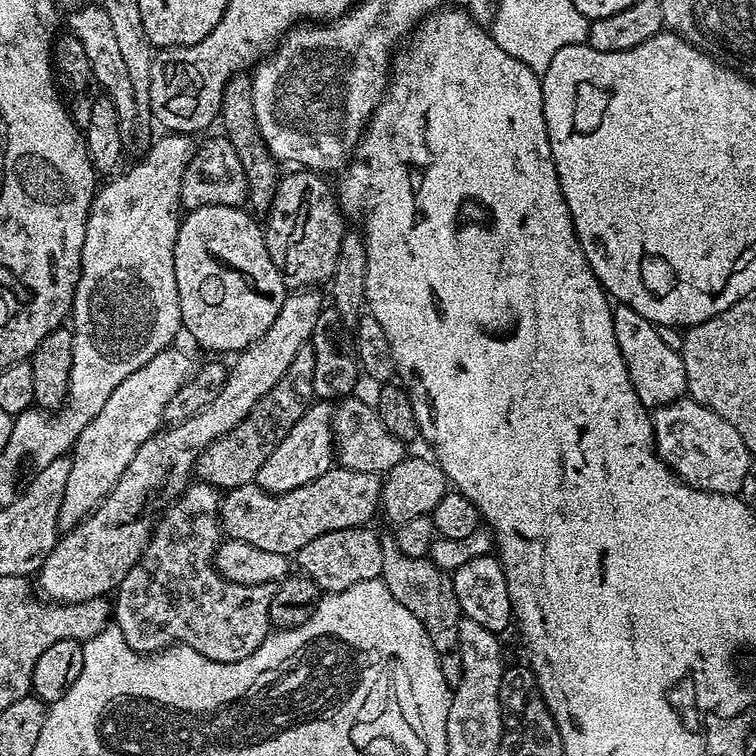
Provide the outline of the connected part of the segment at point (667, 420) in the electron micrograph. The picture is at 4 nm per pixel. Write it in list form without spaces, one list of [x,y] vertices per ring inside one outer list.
[[[681,398],[651,413],[652,436],[656,439],[656,455],[685,484],[703,492],[721,492],[727,496],[739,493],[744,486],[746,470],[754,463],[746,442],[714,410],[691,398]]]

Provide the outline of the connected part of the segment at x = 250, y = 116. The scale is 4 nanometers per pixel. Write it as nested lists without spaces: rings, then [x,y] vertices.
[[[237,74],[229,78],[228,85],[224,87],[222,94],[218,120],[219,123],[224,123],[224,128],[228,131],[225,132],[226,139],[234,146],[234,150],[238,154],[238,162],[242,162],[242,170],[246,174],[248,183],[247,207],[256,214],[267,213],[269,206],[274,202],[278,164],[269,154],[262,134],[258,130],[258,122],[254,118],[251,75]]]

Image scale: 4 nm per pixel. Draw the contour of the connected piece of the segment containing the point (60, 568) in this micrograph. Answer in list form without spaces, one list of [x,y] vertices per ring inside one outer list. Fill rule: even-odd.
[[[289,291],[282,302],[282,310],[278,310],[278,318],[270,322],[270,330],[233,359],[236,361],[228,368],[222,394],[218,394],[206,410],[194,414],[194,418],[161,427],[149,440],[142,442],[138,454],[134,454],[130,466],[126,466],[126,474],[118,478],[112,493],[81,524],[75,524],[57,539],[38,573],[40,588],[49,601],[73,604],[115,593],[122,578],[126,578],[138,558],[142,558],[158,513],[171,504],[193,479],[198,454],[202,454],[210,442],[234,430],[234,426],[254,410],[258,401],[278,386],[282,374],[290,370],[294,354],[311,341],[314,322],[318,322],[322,307],[316,292],[319,291]]]

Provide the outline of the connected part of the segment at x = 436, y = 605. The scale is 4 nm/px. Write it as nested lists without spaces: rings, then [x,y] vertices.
[[[385,535],[380,541],[382,546],[382,570],[380,575],[384,585],[394,594],[418,622],[426,630],[434,650],[440,656],[442,666],[442,678],[446,678],[448,687],[455,689],[462,682],[462,658],[458,646],[458,626],[462,619],[462,613],[458,606],[458,598],[454,598],[454,586],[449,573],[442,571],[434,562],[424,557],[407,557],[396,545],[395,535]]]

